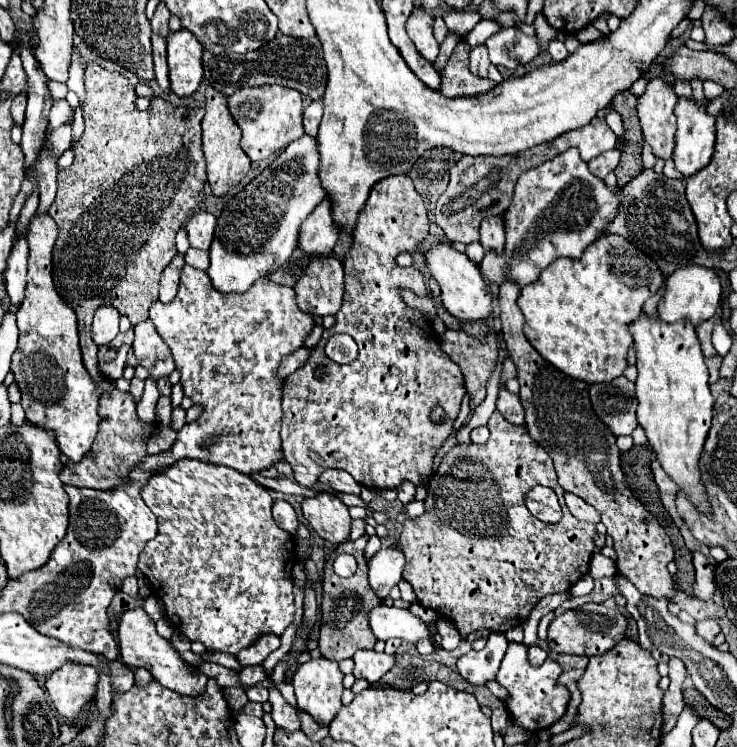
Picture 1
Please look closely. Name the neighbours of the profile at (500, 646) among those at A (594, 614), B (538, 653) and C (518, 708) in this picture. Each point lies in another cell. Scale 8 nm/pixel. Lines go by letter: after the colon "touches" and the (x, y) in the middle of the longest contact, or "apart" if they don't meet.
A: apart
B: apart
C: touches (501, 661)

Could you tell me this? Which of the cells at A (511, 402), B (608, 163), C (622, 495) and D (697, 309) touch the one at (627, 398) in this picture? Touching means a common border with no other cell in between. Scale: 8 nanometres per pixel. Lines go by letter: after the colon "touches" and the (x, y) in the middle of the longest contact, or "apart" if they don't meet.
A: apart
B: apart
C: touches (598, 416)
D: apart

